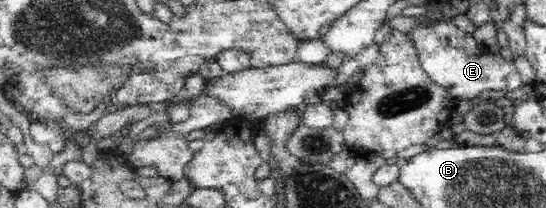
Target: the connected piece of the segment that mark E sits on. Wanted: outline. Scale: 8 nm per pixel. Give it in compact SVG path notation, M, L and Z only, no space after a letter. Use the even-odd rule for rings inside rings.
M439 22L433 27L420 27L410 37L416 42L422 70L458 101L478 101L478 95L483 91L506 93L520 89L525 84L512 59L507 60L501 53L492 55L471 34L460 31L454 24Z

